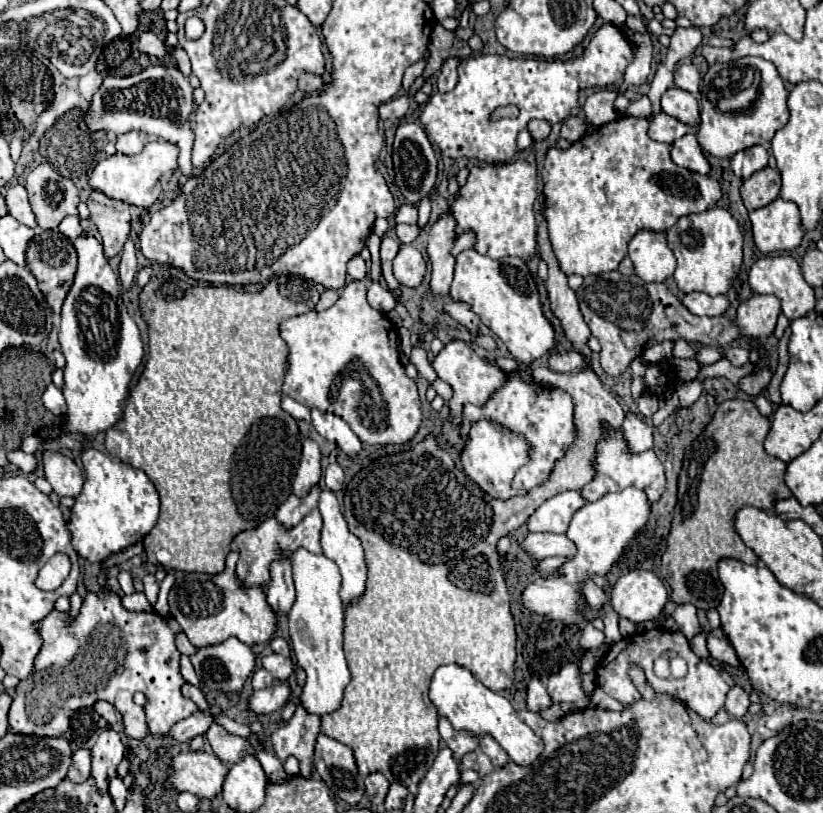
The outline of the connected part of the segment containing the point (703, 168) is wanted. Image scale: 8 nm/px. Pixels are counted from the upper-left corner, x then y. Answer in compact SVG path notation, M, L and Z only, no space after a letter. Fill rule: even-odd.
M688 133L686 137L680 137L678 141L674 141L670 157L678 167L690 169L694 173L706 175L710 171L706 155L704 155L702 147L698 145L698 139L694 133Z

